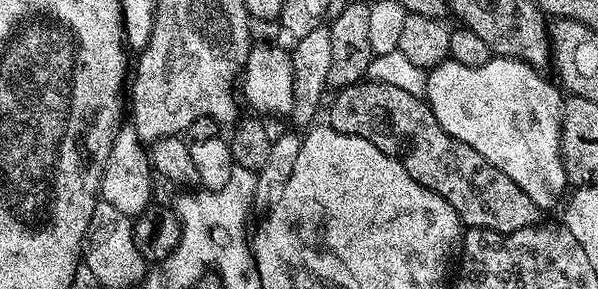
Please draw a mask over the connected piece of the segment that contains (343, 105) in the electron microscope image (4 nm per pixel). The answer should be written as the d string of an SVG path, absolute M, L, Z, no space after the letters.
M375 81L351 83L348 87L339 88L335 95L336 100L328 111L327 126L338 129L338 133L362 137L378 145L382 153L400 162L402 169L406 169L406 173L410 173L410 177L414 177L418 185L438 193L438 197L448 202L458 213L465 228L485 227L505 235L518 229L537 226L541 222L541 208L536 207L534 201L530 201L530 197L526 197L526 193L522 193L522 189L518 189L518 185L514 185L514 181L510 181L510 177L502 173L502 169L490 165L490 161L486 161L482 153L474 153L470 145L450 137L450 133L446 133L446 129L438 125L438 117L434 117L434 113L421 96L406 93L406 89L398 89L398 85L386 85Z

